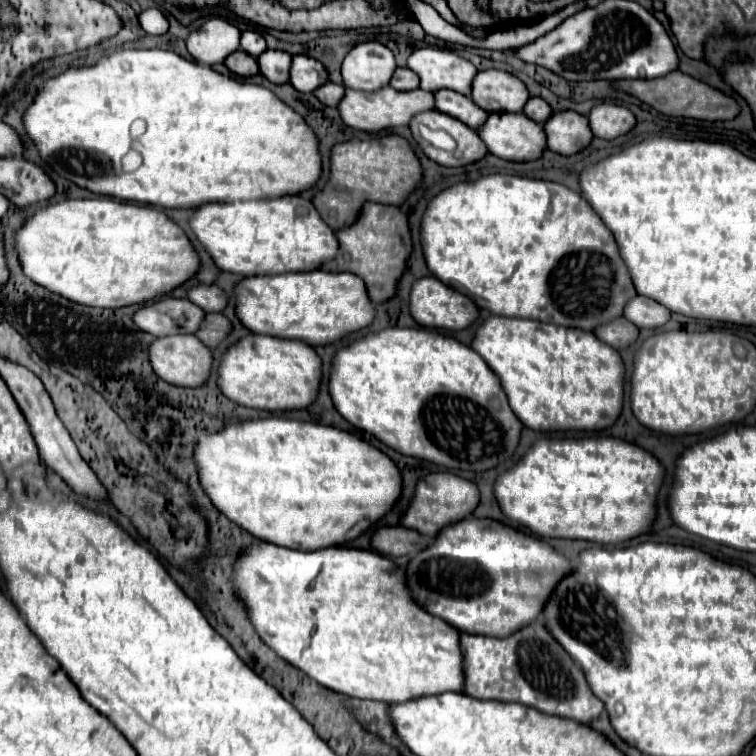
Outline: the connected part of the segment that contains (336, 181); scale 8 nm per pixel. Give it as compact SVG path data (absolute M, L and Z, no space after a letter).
M398 135L374 137L368 141L350 139L336 143L330 155L330 179L312 199L320 217L336 231L356 221L364 201L400 205L422 179L420 163L408 141Z

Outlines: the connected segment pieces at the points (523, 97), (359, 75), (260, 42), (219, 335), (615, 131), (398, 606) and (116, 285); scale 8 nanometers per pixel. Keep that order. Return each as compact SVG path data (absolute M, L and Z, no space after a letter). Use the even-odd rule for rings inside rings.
M488 69L488 71L476 73L472 81L470 97L484 111L488 111L486 99L492 97L498 101L500 111L514 113L514 111L522 111L522 105L528 101L530 95L528 95L528 89L522 85L522 81L512 73Z
M366 41L352 47L344 57L342 79L346 87L370 91L388 85L394 69L396 61L392 51L378 41Z
M242 31L240 35L240 49L250 53L252 57L258 57L262 51L266 51L266 41L260 33L254 31Z
M206 313L200 329L194 335L204 345L216 347L230 333L230 329L232 329L232 325L230 325L230 321L222 313Z
M612 103L594 105L588 113L588 121L592 135L600 139L614 139L622 133L628 133L636 123L630 109Z
M250 543L238 551L236 563L234 563L234 573L230 577L230 583L234 587L236 599L244 605L248 619L258 633L258 637L286 663L292 667L304 671L308 677L318 681L322 687L344 693L350 697L360 697L360 699L376 699L382 703L394 703L394 701L406 701L422 695L438 695L444 691L456 691L462 693L462 655L458 649L458 631L448 625L446 621L428 615L424 609L412 601L410 591L406 589L406 581L402 581L402 569L398 569L388 557L382 557L370 549L354 549L354 547L322 547L314 551L296 551L272 543Z
M110 197L42 205L16 229L14 249L30 281L74 303L110 309L168 293L188 281L200 263L184 231L166 213Z

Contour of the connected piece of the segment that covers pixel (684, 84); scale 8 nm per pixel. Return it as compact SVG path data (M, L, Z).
M680 71L668 73L666 77L660 77L660 79L650 79L650 81L618 81L614 83L614 87L638 97L640 101L648 103L650 107L658 109L664 115L692 117L692 119L704 119L704 121L726 121L726 119L734 119L740 115L740 105L730 95L694 77L688 77Z

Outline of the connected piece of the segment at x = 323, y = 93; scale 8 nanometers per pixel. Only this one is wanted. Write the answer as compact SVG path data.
M324 83L320 85L316 91L314 91L314 97L324 103L324 105L330 105L330 107L336 107L338 105L338 97L342 95L342 85L336 85L336 83Z

